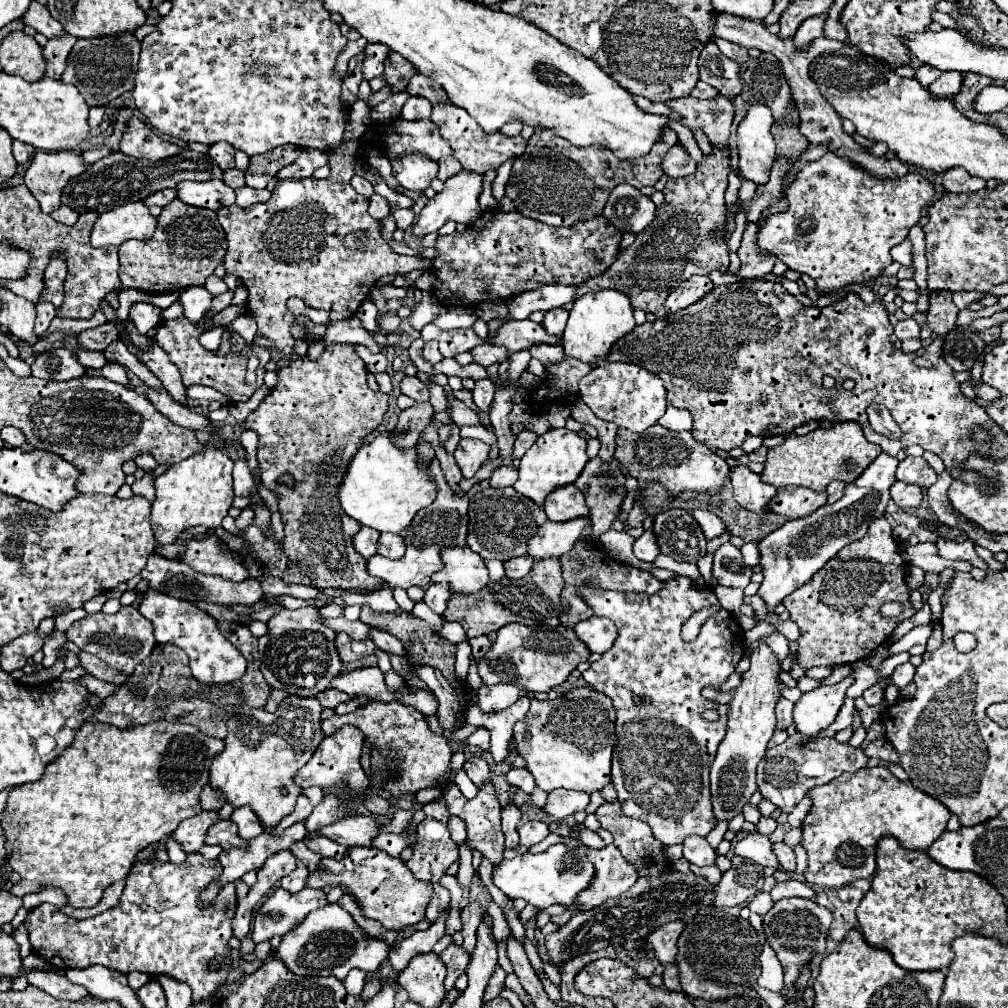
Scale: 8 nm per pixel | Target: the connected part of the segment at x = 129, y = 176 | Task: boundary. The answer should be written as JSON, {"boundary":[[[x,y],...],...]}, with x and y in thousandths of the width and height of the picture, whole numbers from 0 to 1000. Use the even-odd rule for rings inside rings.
{"boundary":[[[183,147],[177,155],[159,159],[159,161],[147,161],[147,159],[135,159],[135,157],[127,157],[121,151],[111,151],[105,157],[97,159],[95,163],[87,165],[85,171],[81,171],[79,175],[67,179],[67,185],[63,187],[62,192],[62,200],[69,206],[73,206],[77,212],[83,210],[97,210],[101,212],[103,208],[111,208],[115,204],[127,202],[127,200],[139,200],[145,194],[161,188],[161,187],[171,187],[177,185],[183,179],[212,179],[218,177],[220,179],[222,171],[214,165],[214,161],[210,161],[208,155],[192,151]]]}

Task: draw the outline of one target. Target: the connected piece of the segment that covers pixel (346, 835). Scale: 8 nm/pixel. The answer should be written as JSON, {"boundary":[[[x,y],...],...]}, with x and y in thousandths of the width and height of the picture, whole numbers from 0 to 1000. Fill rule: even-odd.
{"boundary":[[[353,808],[353,810],[337,812],[331,817],[325,817],[317,823],[312,823],[304,831],[325,829],[347,841],[347,839],[369,839],[369,831],[373,827],[375,827],[375,815],[369,810]]]}

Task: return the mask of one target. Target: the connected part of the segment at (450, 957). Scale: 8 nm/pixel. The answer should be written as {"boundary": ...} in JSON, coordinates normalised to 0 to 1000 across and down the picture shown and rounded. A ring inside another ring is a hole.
{"boundary":[[[446,937],[442,942],[437,944],[437,950],[438,950],[438,954],[440,954],[442,960],[444,960],[440,980],[442,980],[442,982],[448,982],[452,970],[454,970],[456,966],[460,966],[460,962],[462,962],[462,958],[464,958],[464,954],[466,954],[466,946],[460,942],[460,938]]]}

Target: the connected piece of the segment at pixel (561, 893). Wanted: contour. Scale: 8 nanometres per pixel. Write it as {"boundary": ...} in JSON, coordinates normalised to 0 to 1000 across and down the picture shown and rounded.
{"boundary":[[[550,837],[536,847],[518,847],[508,853],[498,853],[488,861],[490,877],[508,893],[518,891],[528,899],[544,901],[548,897],[565,899],[575,883],[579,883],[589,869],[589,859],[581,851],[579,839],[571,843],[563,843],[560,837]]]}

